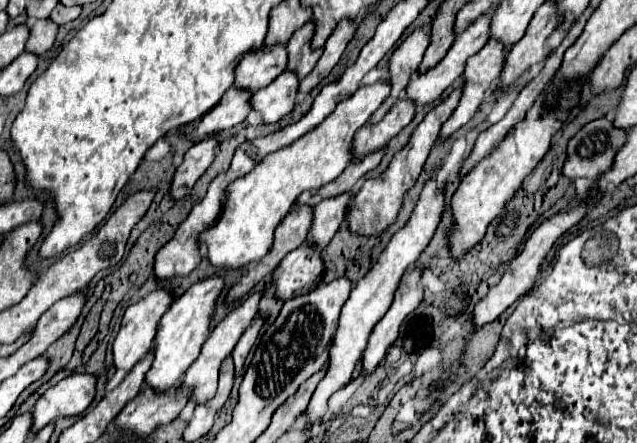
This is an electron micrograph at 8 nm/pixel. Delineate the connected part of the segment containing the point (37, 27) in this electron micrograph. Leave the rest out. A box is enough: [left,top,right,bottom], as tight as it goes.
[25,18,57,54]

